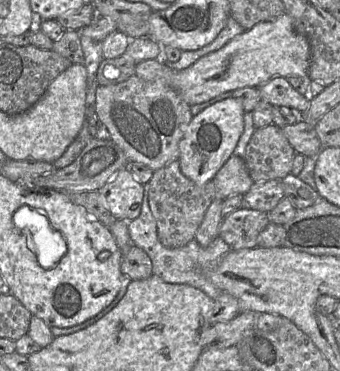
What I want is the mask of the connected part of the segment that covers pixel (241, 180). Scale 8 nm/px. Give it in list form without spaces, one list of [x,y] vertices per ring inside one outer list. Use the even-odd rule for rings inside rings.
[[[233,154],[217,172],[213,182],[215,199],[219,200],[238,194],[244,196],[254,183],[244,159]]]

